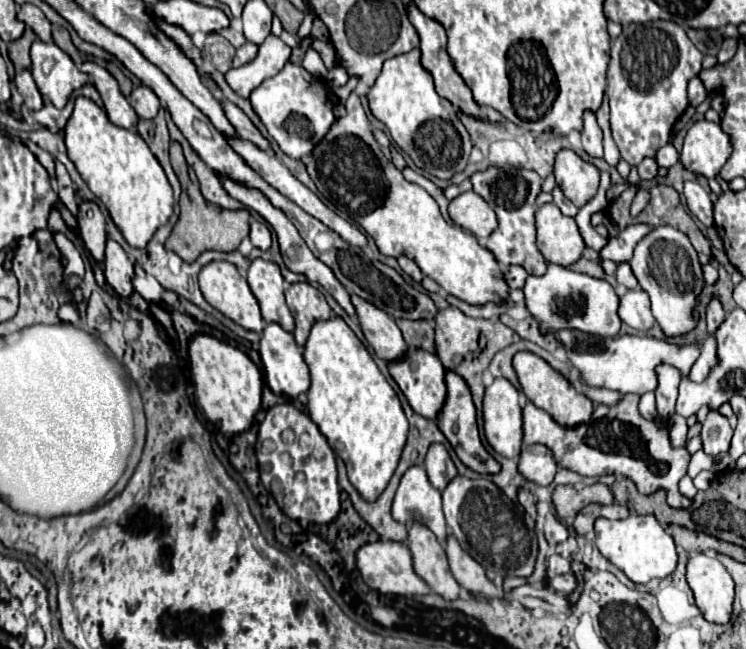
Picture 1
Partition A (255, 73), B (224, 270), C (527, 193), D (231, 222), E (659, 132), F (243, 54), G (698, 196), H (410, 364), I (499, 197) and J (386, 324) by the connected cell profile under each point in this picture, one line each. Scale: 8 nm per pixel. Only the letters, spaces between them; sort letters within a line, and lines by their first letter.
A
B
C I
D
E
F
G
H
J

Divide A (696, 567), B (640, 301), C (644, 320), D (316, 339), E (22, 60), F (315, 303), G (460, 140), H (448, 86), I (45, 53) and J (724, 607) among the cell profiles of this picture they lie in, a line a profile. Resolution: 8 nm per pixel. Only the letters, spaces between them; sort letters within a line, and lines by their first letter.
A J
B C
D
E
F
G
H
I

